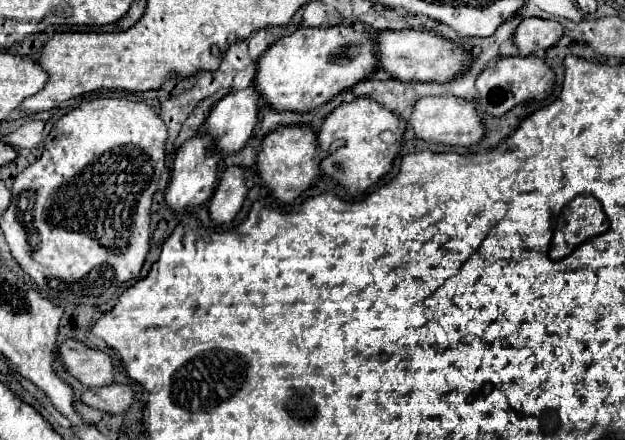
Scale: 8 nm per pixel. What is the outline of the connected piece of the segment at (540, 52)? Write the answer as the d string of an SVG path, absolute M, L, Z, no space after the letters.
M525 18L515 30L515 44L519 46L521 56L539 56L545 58L545 52L559 42L565 28L557 20Z

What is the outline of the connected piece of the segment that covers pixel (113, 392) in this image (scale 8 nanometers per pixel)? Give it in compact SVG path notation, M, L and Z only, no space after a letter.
M125 384L87 388L81 394L81 402L107 414L123 414L133 404L133 390Z

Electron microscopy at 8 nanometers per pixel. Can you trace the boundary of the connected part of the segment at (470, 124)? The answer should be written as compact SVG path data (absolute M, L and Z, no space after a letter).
M425 96L413 106L409 118L415 136L421 140L445 144L445 146L473 146L485 138L485 124L477 112L477 106L457 96Z

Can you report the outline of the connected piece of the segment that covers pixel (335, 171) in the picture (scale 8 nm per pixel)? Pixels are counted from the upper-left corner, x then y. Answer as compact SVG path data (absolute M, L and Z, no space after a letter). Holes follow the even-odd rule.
M357 98L355 102L349 102L349 104L343 104L343 106L335 108L325 118L323 126L317 132L319 146L327 154L321 160L321 174L327 176L327 178L337 180L353 196L367 190L369 186L373 186L381 176L385 176L391 170L393 160L399 152L397 146L385 146L385 142L381 142L379 136L387 130L401 136L403 122L395 112L387 110L385 106L381 106L379 102L375 102L371 98ZM335 140L345 140L347 146L333 152L331 144Z

